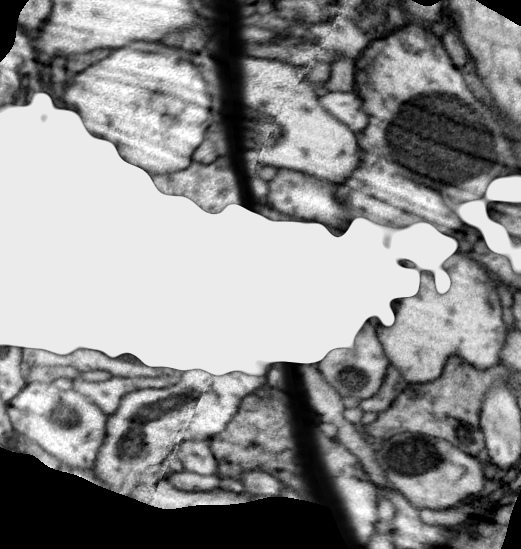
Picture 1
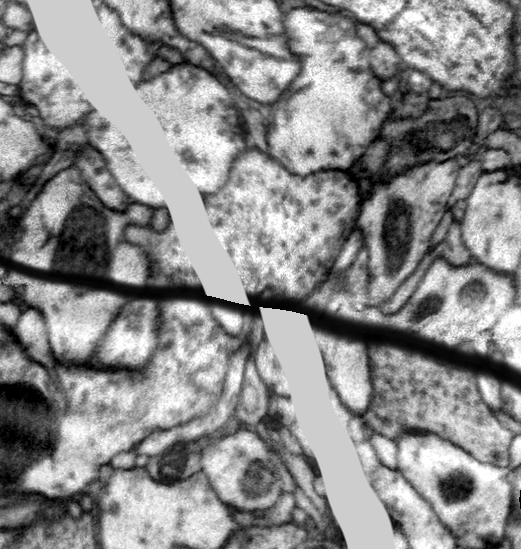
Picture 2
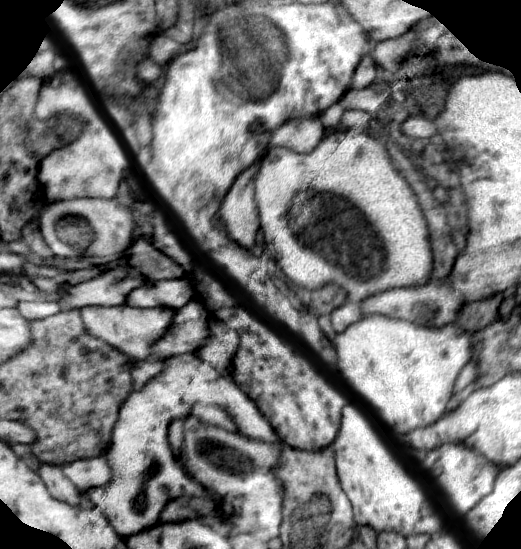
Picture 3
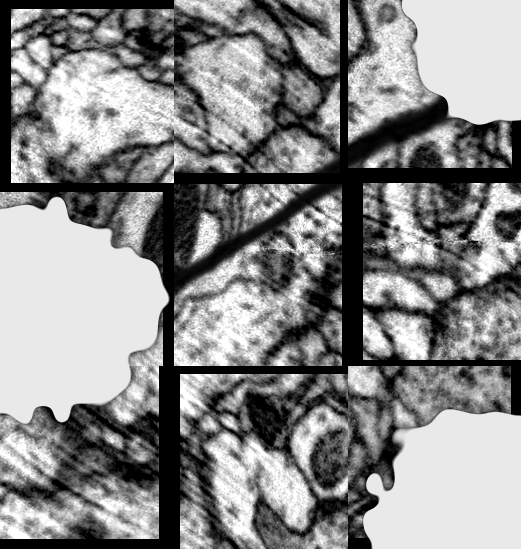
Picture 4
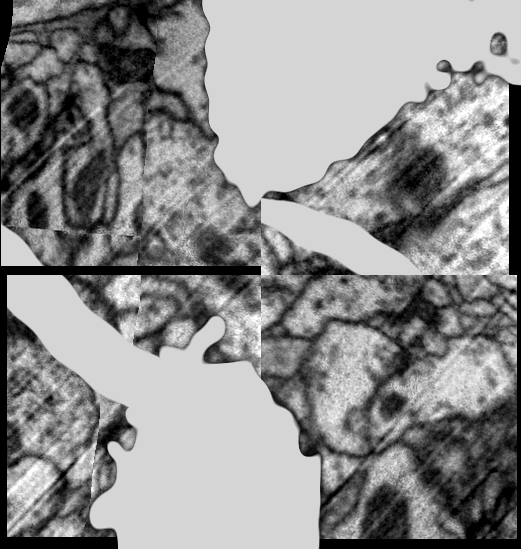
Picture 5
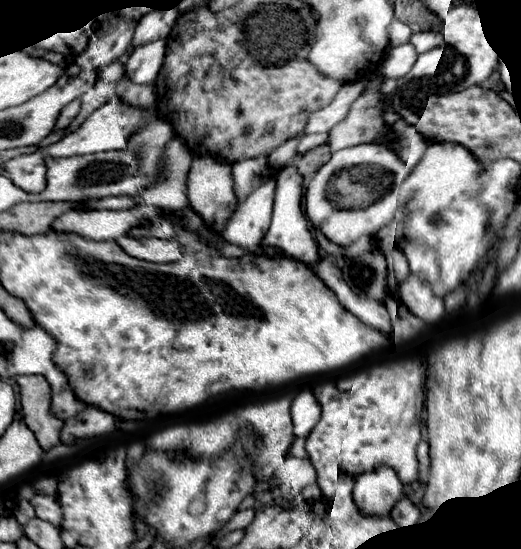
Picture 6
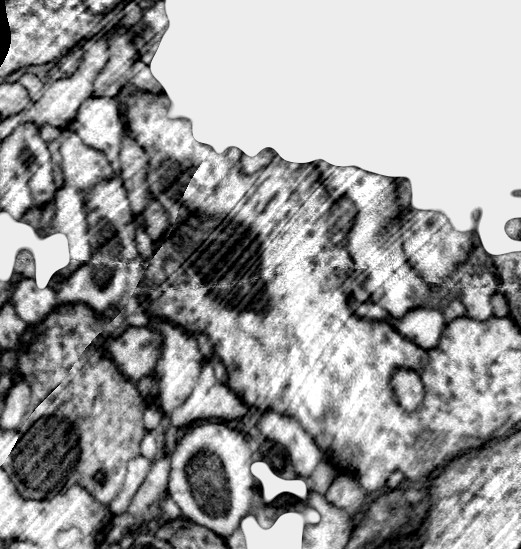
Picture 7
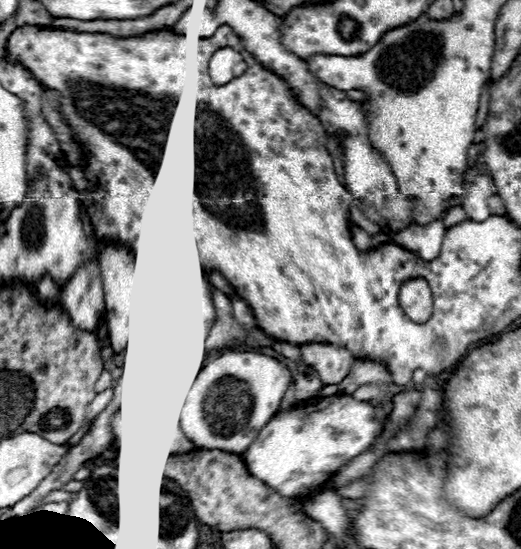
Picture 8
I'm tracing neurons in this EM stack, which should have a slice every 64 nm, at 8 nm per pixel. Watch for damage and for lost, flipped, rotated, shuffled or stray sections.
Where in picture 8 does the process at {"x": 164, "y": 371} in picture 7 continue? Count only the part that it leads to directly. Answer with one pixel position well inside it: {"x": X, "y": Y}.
{"x": 124, "y": 287}

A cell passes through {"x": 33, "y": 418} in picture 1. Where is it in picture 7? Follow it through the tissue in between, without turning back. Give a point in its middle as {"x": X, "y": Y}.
{"x": 23, "y": 181}

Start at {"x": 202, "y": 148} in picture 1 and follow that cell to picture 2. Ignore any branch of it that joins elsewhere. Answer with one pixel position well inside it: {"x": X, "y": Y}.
{"x": 162, "y": 218}

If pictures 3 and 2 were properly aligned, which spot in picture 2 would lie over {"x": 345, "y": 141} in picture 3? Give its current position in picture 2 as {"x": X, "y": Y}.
{"x": 19, "y": 281}

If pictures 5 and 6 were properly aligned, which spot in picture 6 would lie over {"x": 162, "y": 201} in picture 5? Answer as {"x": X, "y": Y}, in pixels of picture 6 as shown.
{"x": 108, "y": 270}

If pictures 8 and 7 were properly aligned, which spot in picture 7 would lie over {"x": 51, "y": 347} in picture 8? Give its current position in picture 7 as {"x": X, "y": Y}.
{"x": 95, "y": 395}

